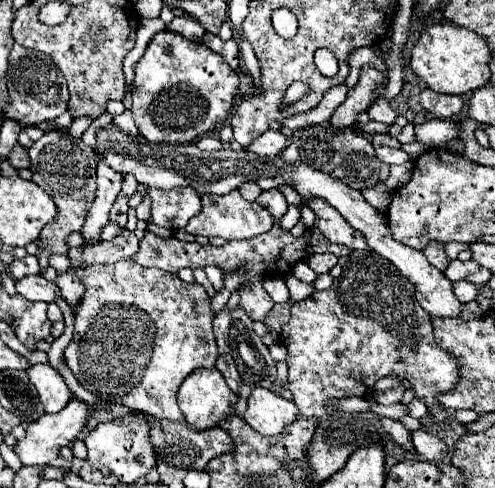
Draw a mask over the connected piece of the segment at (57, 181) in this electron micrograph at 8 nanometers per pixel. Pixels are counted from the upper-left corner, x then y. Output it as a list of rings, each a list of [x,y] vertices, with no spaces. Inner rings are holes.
[[[48,131],[44,133],[44,137],[40,137],[30,149],[30,171],[34,173],[32,175],[32,181],[38,183],[50,197],[52,201],[56,203],[56,219],[54,219],[54,225],[46,225],[40,233],[40,239],[36,239],[38,247],[46,247],[50,251],[50,255],[54,253],[62,253],[62,255],[68,255],[70,247],[66,245],[66,237],[74,231],[80,231],[82,229],[82,223],[86,219],[86,213],[88,213],[88,207],[90,203],[94,201],[94,185],[96,185],[96,165],[98,165],[98,159],[96,159],[96,153],[92,147],[88,147],[84,141],[78,141],[70,135],[64,135],[64,133],[58,133],[58,131]]]

